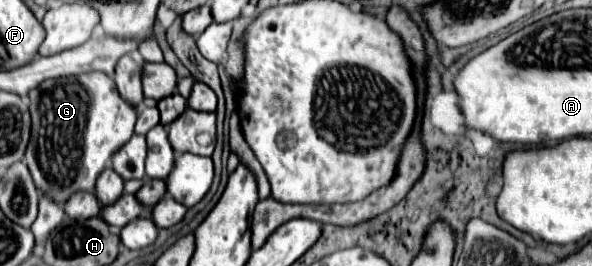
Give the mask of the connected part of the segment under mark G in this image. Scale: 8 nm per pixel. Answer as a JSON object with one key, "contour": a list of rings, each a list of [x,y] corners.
{"contour":[[[84,73],[76,77],[50,79],[28,93],[32,135],[26,147],[24,161],[32,173],[38,191],[56,203],[66,203],[76,191],[94,191],[98,175],[108,167],[112,155],[132,137],[136,109],[122,101],[112,77],[104,73]]]}

